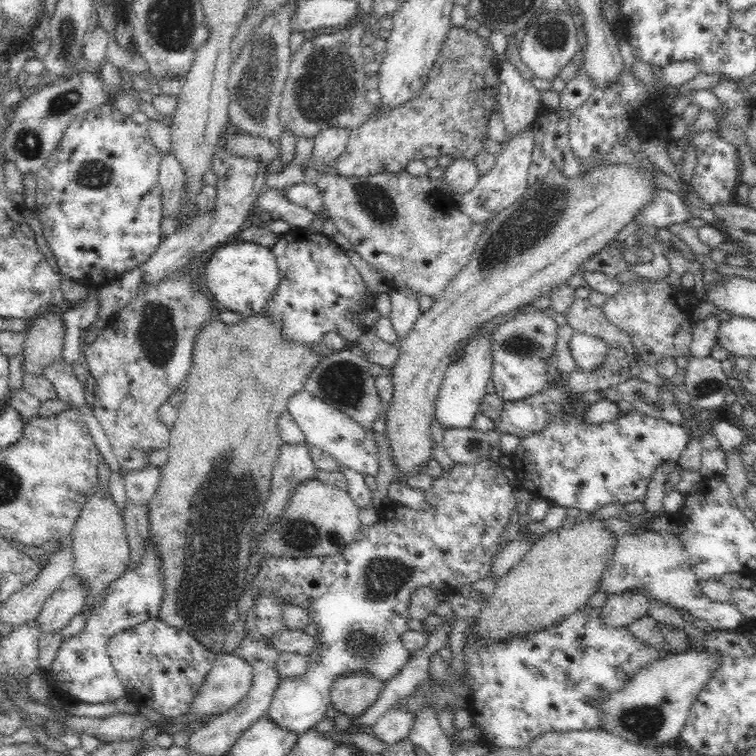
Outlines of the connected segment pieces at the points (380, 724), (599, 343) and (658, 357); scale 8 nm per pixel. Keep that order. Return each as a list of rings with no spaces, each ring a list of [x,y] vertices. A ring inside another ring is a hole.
[[[400,705],[389,710],[372,726],[372,735],[380,737],[388,746],[408,737],[414,724],[415,714],[408,711],[406,705]]]
[[[578,330],[572,333],[568,346],[578,367],[576,371],[582,373],[596,373],[604,365],[610,348],[604,340]]]
[[[636,274],[632,281],[619,282],[618,292],[607,297],[601,309],[610,324],[628,335],[638,354],[645,357],[645,364],[656,367],[662,360],[691,352],[692,328],[697,319],[692,315],[696,302],[692,302],[690,291],[672,284],[670,275],[654,279]]]

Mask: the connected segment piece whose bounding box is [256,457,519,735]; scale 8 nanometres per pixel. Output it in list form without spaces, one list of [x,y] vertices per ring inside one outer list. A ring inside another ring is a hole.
[[[482,457],[475,463],[454,463],[450,470],[443,470],[438,478],[432,479],[430,488],[424,490],[425,507],[410,507],[403,505],[402,503],[391,502],[387,506],[382,506],[376,510],[378,520],[371,525],[361,525],[356,532],[354,540],[345,546],[337,558],[320,558],[319,556],[304,556],[302,558],[268,558],[260,562],[258,572],[256,572],[257,582],[259,582],[260,591],[266,589],[266,591],[272,591],[276,593],[278,597],[286,599],[286,602],[293,605],[302,607],[308,611],[311,621],[318,624],[319,634],[316,635],[316,641],[318,641],[318,650],[308,654],[310,664],[308,664],[308,670],[302,674],[302,676],[294,678],[282,678],[270,704],[270,708],[267,712],[267,717],[273,722],[276,728],[283,728],[288,732],[295,732],[300,734],[310,730],[318,722],[324,720],[326,717],[326,710],[331,703],[330,688],[334,684],[335,679],[346,673],[351,673],[357,670],[368,670],[368,672],[376,675],[376,678],[387,681],[393,676],[398,674],[398,671],[407,663],[408,652],[404,648],[404,643],[401,641],[402,632],[409,630],[406,623],[409,618],[408,603],[412,592],[419,586],[428,586],[434,590],[437,588],[462,588],[467,584],[482,580],[490,575],[492,570],[492,560],[496,558],[496,554],[504,548],[504,540],[502,540],[502,534],[506,530],[506,526],[510,524],[510,512],[516,508],[518,504],[518,498],[514,496],[516,486],[510,484],[508,480],[502,474],[502,467],[499,461],[492,460],[491,457]]]

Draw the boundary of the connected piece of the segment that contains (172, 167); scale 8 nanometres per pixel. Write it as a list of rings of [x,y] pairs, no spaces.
[[[171,153],[163,156],[159,168],[159,188],[161,189],[162,218],[174,218],[181,203],[181,192],[185,184],[185,174],[180,163]]]

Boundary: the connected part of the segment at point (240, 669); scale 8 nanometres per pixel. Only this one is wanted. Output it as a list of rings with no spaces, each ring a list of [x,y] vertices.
[[[222,653],[206,674],[200,694],[186,715],[215,715],[226,712],[247,696],[253,680],[252,665],[234,653]]]

